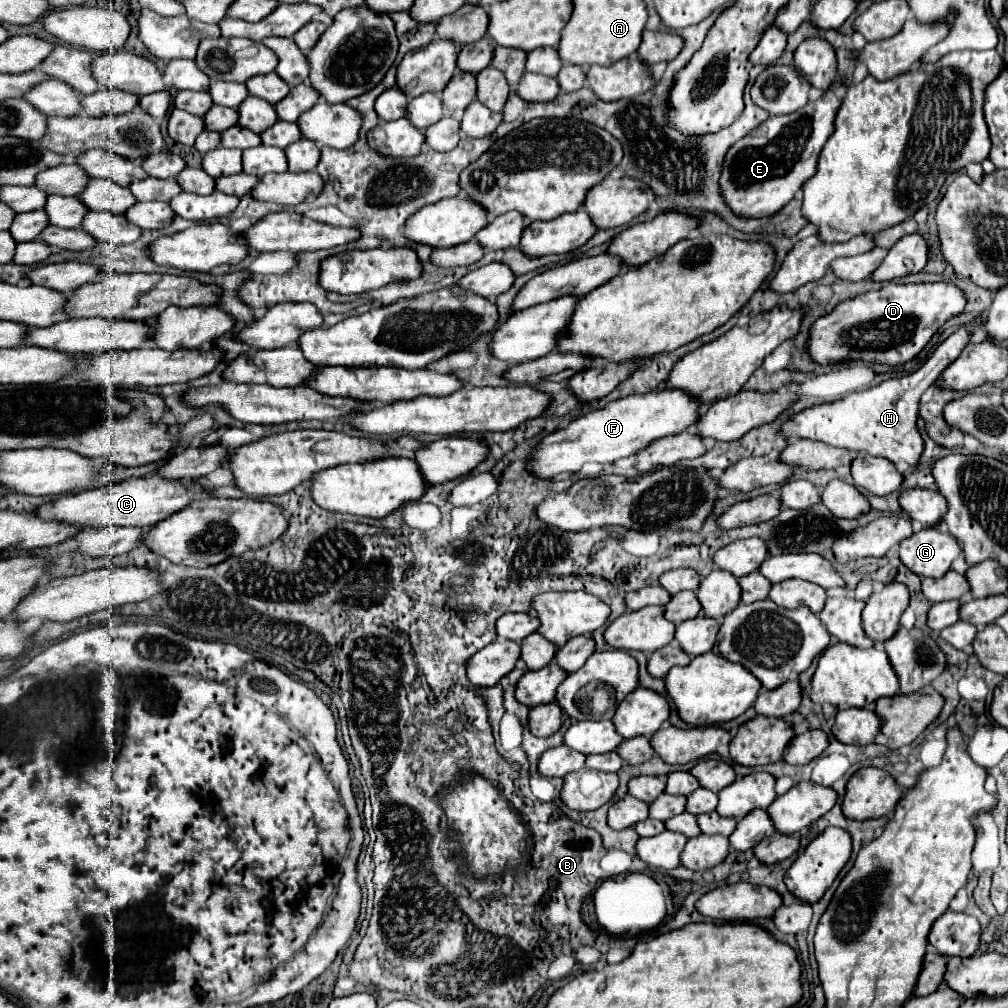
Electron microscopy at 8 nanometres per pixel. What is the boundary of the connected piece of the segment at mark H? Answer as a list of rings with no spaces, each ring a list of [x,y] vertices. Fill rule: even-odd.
[[[980,314],[968,326],[960,326],[950,338],[946,338],[936,348],[936,352],[930,356],[930,360],[926,364],[922,364],[916,372],[902,376],[902,378],[884,380],[878,386],[864,390],[864,392],[852,392],[852,394],[844,396],[844,400],[840,398],[830,404],[804,408],[798,414],[790,414],[788,420],[780,428],[780,434],[786,438],[798,436],[798,438],[806,438],[806,440],[824,442],[824,444],[830,444],[836,448],[846,448],[856,454],[862,452],[862,454],[870,454],[870,456],[882,456],[882,458],[888,458],[890,462],[902,464],[902,466],[918,464],[920,454],[924,450],[924,440],[916,426],[920,396],[936,382],[936,376],[940,376],[942,368],[948,366],[952,360],[956,360],[958,354],[970,344],[970,338],[980,328],[982,318],[984,318],[984,314]]]

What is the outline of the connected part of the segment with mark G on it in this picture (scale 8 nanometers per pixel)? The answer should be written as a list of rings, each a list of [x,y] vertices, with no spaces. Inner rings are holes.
[[[922,528],[900,542],[900,560],[918,576],[940,578],[950,570],[952,560],[960,554],[960,544],[936,528]]]

